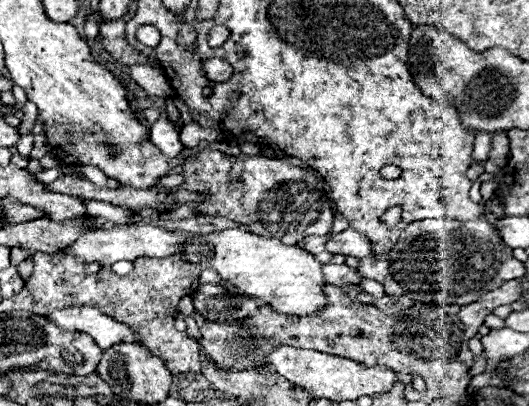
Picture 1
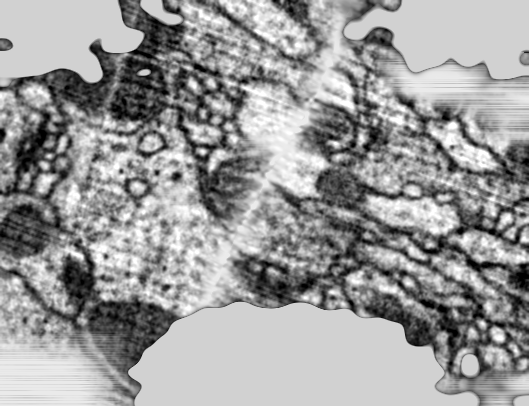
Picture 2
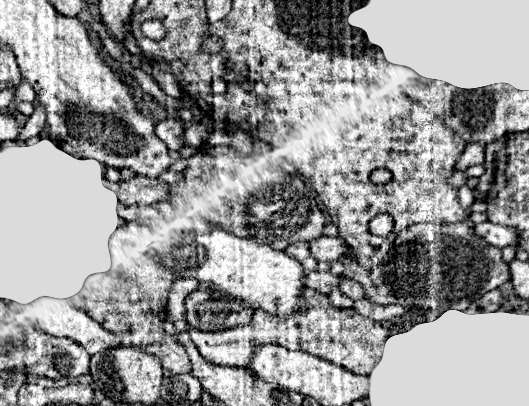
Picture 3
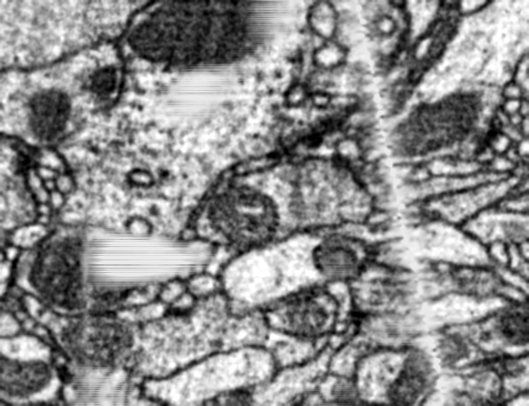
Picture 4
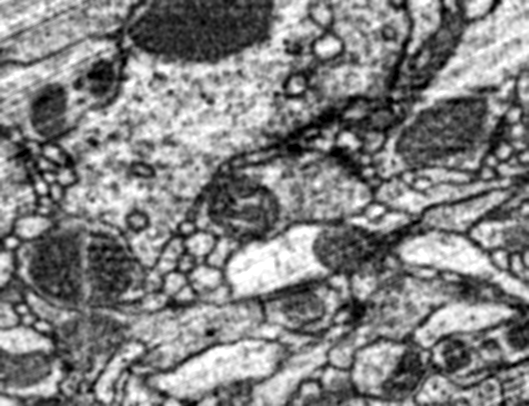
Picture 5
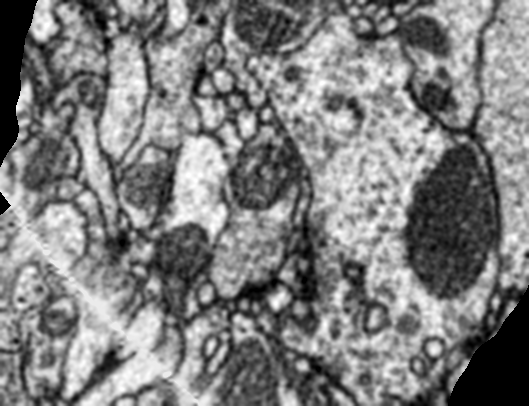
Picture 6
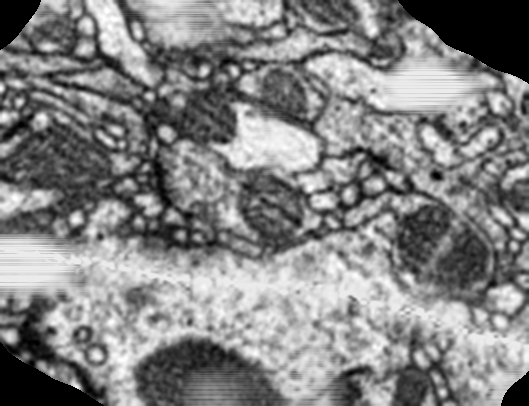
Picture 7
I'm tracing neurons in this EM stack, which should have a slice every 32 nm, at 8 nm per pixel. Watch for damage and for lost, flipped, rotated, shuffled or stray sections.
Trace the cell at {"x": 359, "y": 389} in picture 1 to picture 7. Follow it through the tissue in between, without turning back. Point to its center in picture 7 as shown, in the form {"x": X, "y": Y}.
{"x": 346, "y": 75}

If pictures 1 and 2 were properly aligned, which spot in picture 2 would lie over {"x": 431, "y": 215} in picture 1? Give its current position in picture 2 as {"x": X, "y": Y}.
{"x": 111, "y": 134}

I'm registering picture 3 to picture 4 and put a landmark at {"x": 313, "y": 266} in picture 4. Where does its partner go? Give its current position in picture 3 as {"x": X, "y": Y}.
{"x": 206, "y": 263}

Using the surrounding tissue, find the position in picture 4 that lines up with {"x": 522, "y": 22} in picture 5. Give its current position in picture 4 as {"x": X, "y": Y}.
{"x": 521, "y": 14}

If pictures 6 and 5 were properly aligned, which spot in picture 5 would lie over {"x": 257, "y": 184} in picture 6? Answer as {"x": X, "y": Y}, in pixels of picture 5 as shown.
{"x": 254, "y": 209}

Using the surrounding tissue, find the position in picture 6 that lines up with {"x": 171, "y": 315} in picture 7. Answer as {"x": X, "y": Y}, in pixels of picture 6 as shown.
{"x": 385, "y": 280}

